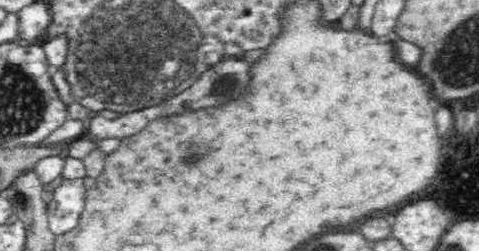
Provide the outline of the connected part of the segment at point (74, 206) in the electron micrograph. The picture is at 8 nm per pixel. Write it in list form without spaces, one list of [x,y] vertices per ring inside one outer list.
[[[83,178],[63,179],[53,190],[53,198],[48,202],[49,229],[55,235],[66,234],[78,224],[80,212],[85,206],[86,186]]]

